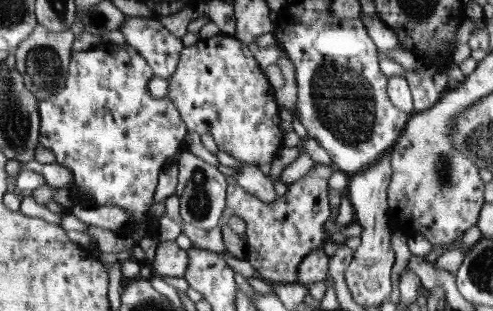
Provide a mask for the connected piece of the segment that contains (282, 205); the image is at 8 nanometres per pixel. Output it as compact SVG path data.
M316 163L307 174L288 186L284 196L277 196L269 204L228 180L227 210L246 222L244 258L264 280L298 284L298 264L312 250L329 241L324 224L330 220L332 212L328 199L328 178L333 172L331 165Z

